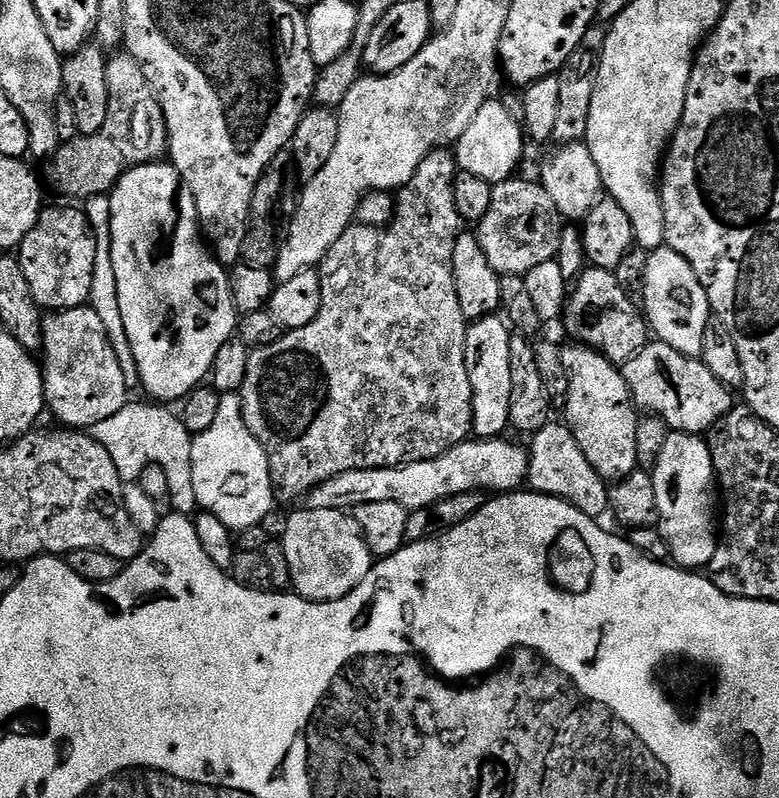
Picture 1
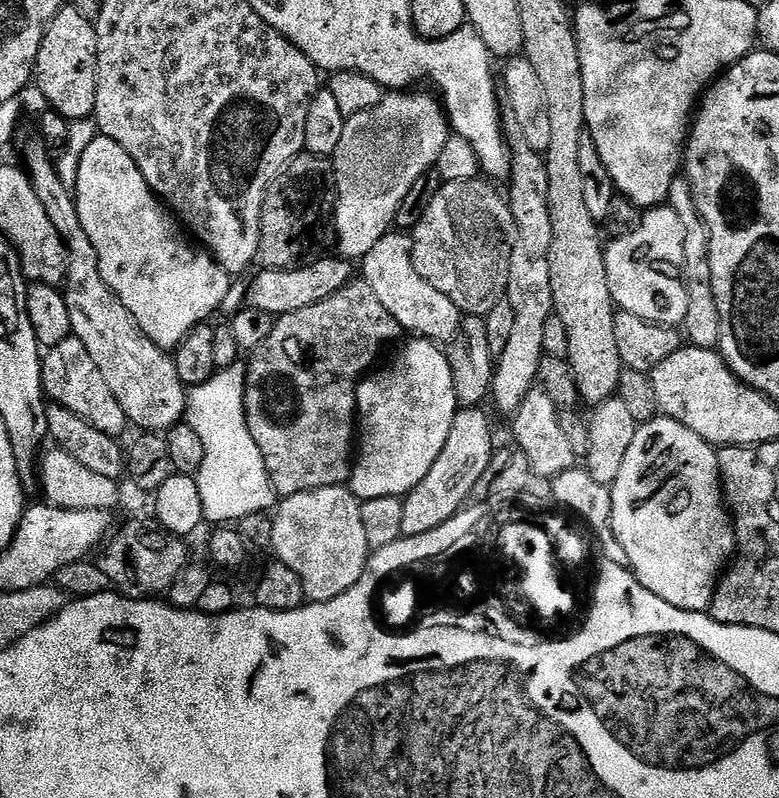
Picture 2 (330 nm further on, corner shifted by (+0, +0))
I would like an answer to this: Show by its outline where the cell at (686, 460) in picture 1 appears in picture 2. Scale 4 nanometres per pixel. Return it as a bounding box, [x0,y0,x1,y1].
[610,418,736,613]

